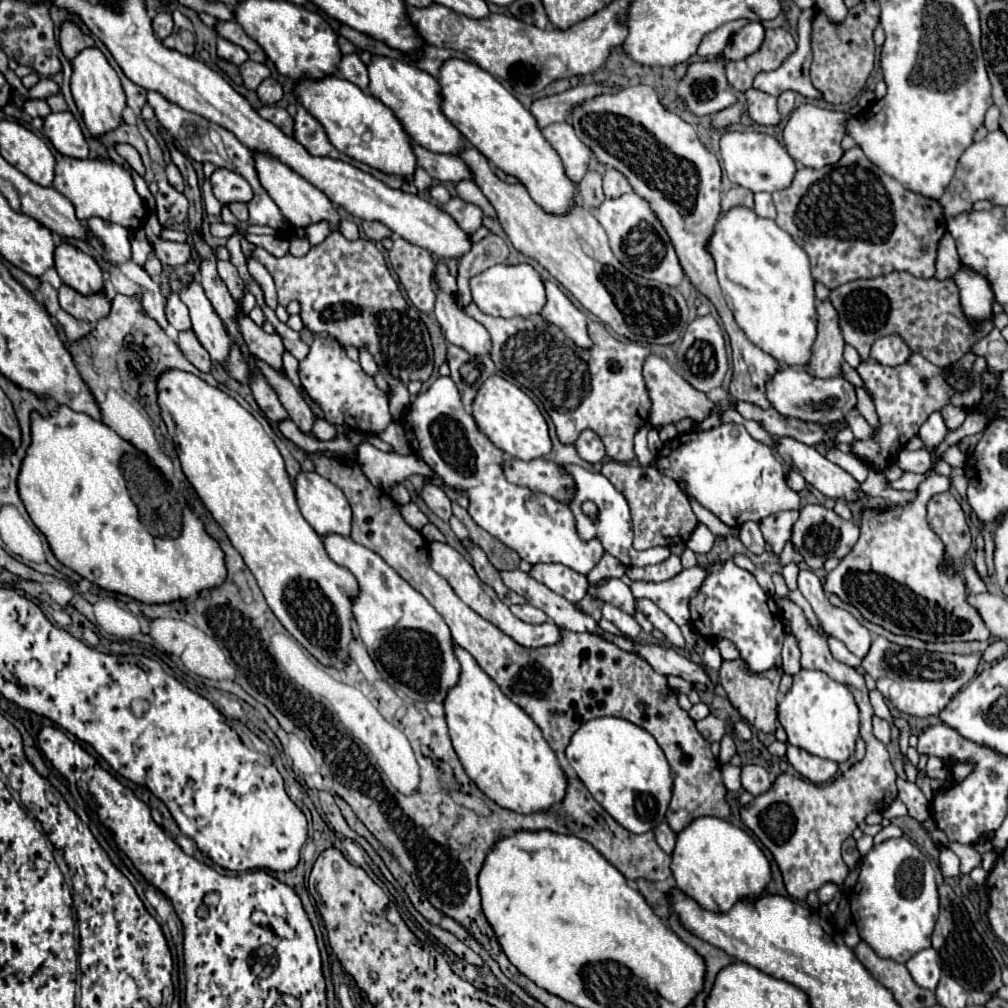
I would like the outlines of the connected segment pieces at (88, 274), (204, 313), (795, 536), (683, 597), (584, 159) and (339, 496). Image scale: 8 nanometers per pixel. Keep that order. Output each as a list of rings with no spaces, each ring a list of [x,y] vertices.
[[[70,243],[56,247],[54,269],[58,271],[60,279],[78,293],[88,295],[104,289],[104,279],[98,263]]]
[[[192,279],[180,289],[180,299],[190,309],[192,329],[198,335],[202,347],[210,353],[212,363],[220,365],[228,359],[230,353],[230,335],[222,323],[222,319],[216,315],[210,299],[206,297],[200,281]]]
[[[806,505],[800,509],[800,517],[792,525],[790,541],[794,549],[804,557],[810,569],[820,569],[826,557],[838,557],[838,559],[846,557],[854,547],[854,543],[858,541],[858,533],[860,533],[858,525],[854,525],[852,521],[840,519],[832,509],[826,509],[822,505]]]
[[[714,563],[702,567],[694,565],[692,569],[684,569],[676,577],[662,581],[662,583],[644,583],[644,581],[630,581],[626,575],[620,579],[632,589],[634,597],[648,597],[654,601],[676,625],[686,625],[690,621],[688,601],[698,593],[704,579],[708,577],[708,569]]]
[[[566,121],[548,125],[548,129],[542,129],[542,135],[560,155],[568,179],[578,183],[588,171],[588,161],[592,157],[592,151],[576,137],[572,125]]]
[[[300,471],[294,481],[294,491],[296,491],[296,501],[298,501],[302,517],[314,527],[314,531],[320,537],[324,537],[328,533],[350,535],[350,523],[352,523],[350,503],[334,483],[330,483],[328,479],[324,479],[316,471]]]

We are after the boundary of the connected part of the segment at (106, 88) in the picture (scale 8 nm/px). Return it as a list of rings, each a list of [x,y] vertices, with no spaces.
[[[86,47],[72,59],[72,95],[76,107],[88,127],[88,131],[96,137],[104,131],[110,131],[122,123],[122,111],[126,107],[126,95],[120,83],[120,77],[108,63],[106,55],[98,47]]]

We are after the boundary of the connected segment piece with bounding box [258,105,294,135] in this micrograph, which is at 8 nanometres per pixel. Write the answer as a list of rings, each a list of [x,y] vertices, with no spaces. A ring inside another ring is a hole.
[[[264,105],[264,107],[258,109],[258,113],[260,113],[260,117],[264,117],[264,119],[272,121],[276,127],[280,127],[286,135],[292,135],[294,133],[294,119],[288,115],[286,109],[276,107],[276,105],[274,107]]]

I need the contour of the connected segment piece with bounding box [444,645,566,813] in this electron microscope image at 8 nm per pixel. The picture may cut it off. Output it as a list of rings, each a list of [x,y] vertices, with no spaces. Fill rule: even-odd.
[[[454,645],[454,653],[460,663],[460,679],[452,689],[448,689],[444,699],[444,711],[454,751],[468,777],[488,799],[516,813],[534,813],[538,809],[548,809],[560,803],[566,795],[566,777],[556,761],[554,751],[544,741],[538,725],[500,691],[500,687],[482,671],[482,667],[466,649]]]

